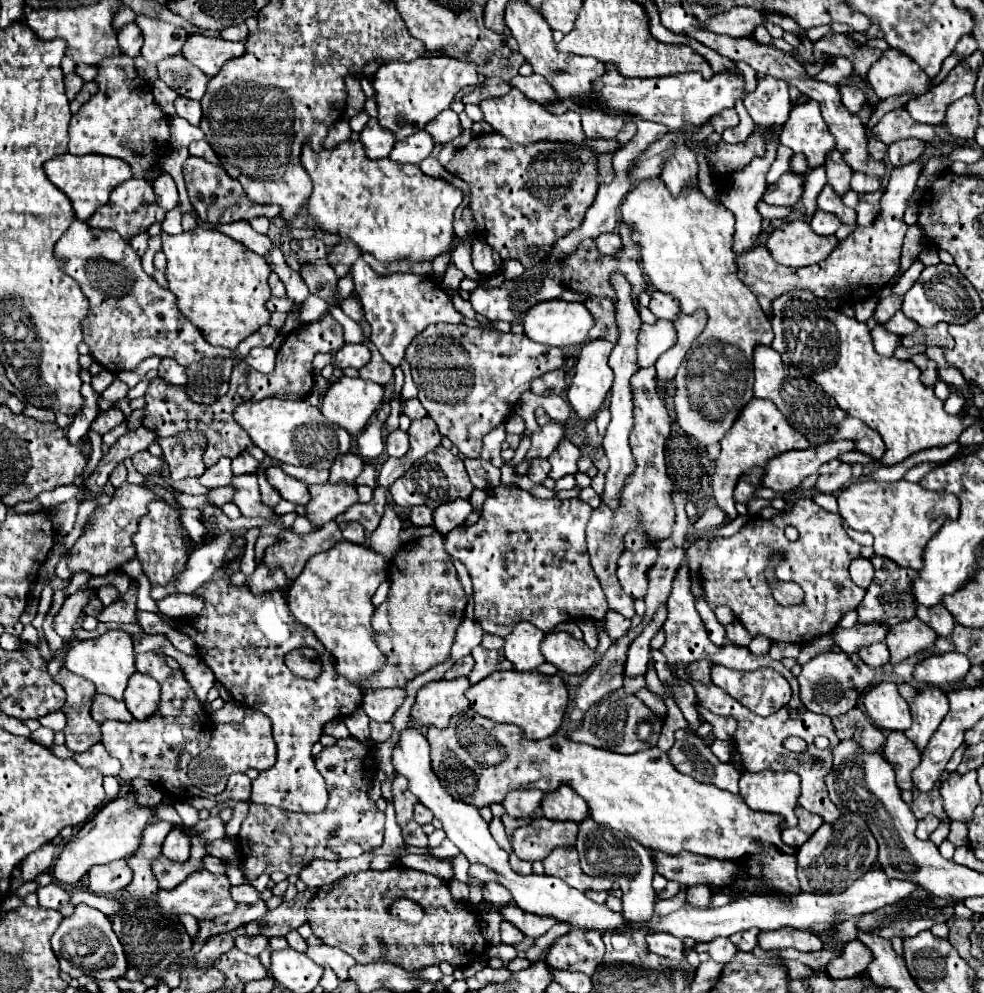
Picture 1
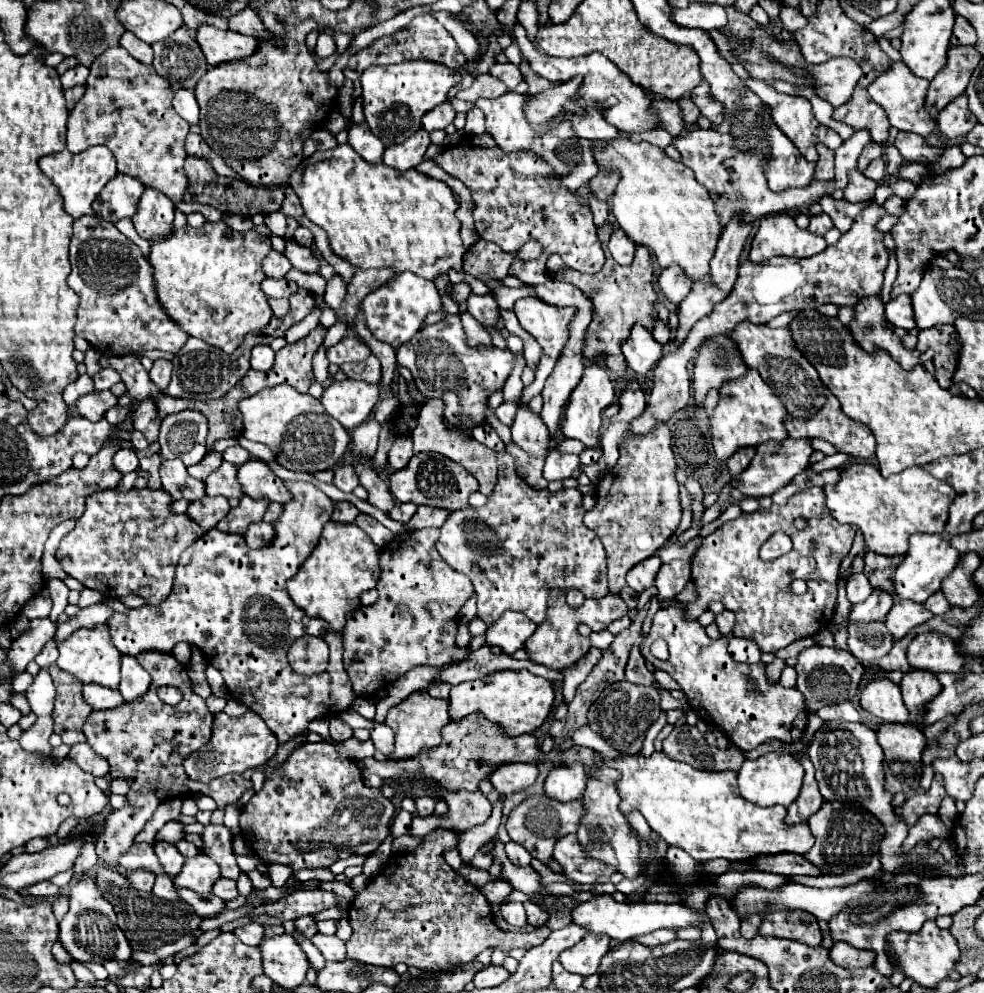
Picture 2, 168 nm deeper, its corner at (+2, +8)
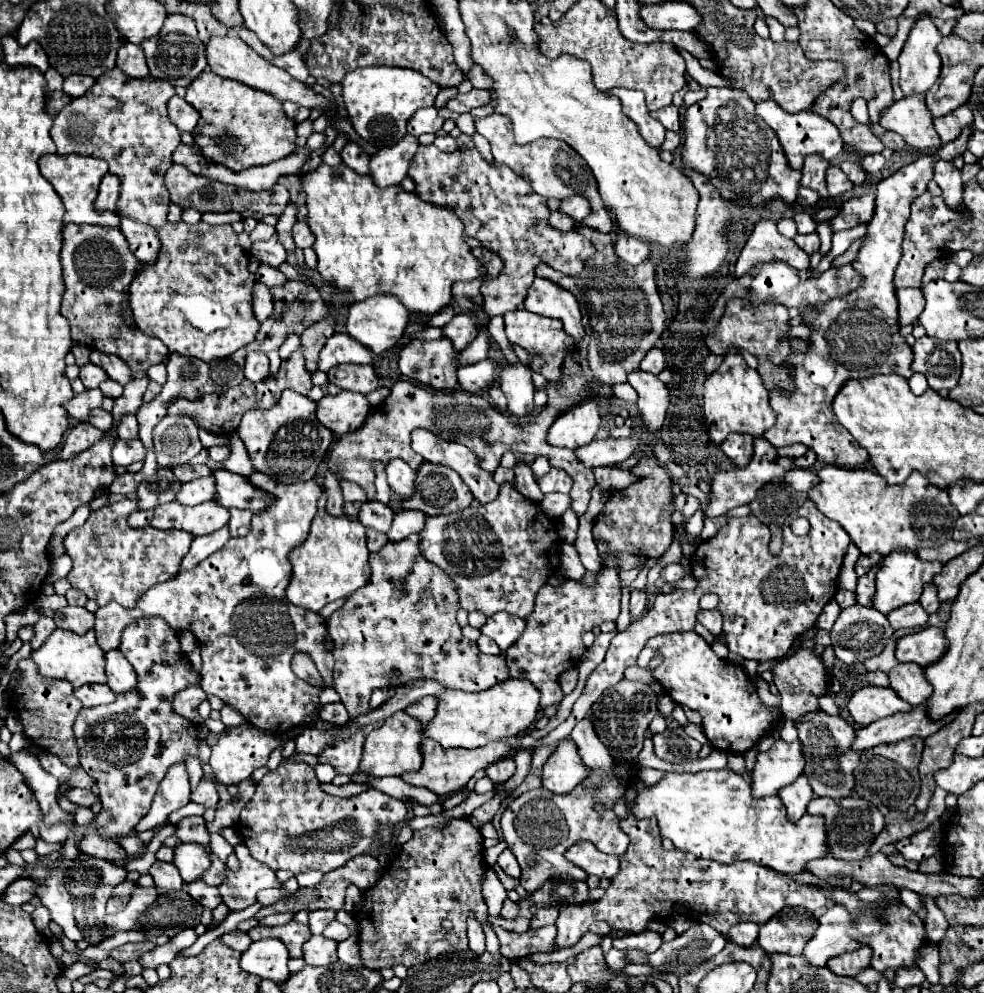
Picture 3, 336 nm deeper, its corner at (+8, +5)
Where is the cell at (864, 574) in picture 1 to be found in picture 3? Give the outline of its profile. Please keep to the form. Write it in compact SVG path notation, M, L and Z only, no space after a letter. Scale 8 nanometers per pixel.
M842 589L842 591L836 593L834 599L838 601L840 609L848 609L848 607L856 605L856 593L854 593L854 591L846 591L846 589Z

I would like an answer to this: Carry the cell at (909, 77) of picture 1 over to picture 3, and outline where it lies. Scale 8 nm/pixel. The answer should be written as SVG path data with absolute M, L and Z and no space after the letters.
M922 93L894 101L880 113L880 125L888 131L900 133L904 141L916 149L932 149L942 145L932 129L932 115L926 109Z

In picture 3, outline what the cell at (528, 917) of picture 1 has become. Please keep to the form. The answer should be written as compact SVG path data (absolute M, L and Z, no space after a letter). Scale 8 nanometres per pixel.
M550 907L550 909L538 909L534 913L534 917L530 919L530 929L538 929L538 927L546 927L546 925L552 925L558 917L558 909Z

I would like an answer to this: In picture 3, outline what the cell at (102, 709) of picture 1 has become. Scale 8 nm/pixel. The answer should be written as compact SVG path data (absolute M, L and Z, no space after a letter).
M84 685L74 689L74 695L82 701L84 707L96 707L96 705L108 705L116 699L112 689L108 685Z

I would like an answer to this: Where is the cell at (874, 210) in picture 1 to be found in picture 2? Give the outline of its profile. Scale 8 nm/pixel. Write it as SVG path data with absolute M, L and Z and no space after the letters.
M850 170L848 186L844 188L844 200L848 200L848 202L868 202L868 200L872 200L876 186L878 184L870 178L866 178L862 172Z

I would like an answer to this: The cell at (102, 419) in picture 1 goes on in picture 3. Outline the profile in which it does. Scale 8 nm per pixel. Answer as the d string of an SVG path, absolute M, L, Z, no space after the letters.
M86 389L78 395L74 395L68 403L64 403L64 409L68 415L72 415L76 421L88 421L88 413L102 405L102 391L100 389Z

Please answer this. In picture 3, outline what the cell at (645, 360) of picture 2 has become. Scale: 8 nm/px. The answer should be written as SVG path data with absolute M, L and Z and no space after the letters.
M634 369L628 373L628 383L638 393L638 409L642 415L642 423L656 431L662 427L670 403L668 387L654 375L642 369Z

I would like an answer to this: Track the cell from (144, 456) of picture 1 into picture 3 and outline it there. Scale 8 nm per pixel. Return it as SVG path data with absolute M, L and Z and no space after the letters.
M126 415L126 419L122 419L122 425L118 427L118 437L130 441L130 439L136 439L138 437L136 431L138 431L136 415Z

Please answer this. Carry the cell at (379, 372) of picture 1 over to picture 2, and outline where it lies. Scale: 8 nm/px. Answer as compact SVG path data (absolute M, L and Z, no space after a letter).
M376 356L366 358L364 362L354 362L354 364L342 364L340 366L344 370L344 374L352 380L364 380L368 384L378 384L380 382L380 362Z

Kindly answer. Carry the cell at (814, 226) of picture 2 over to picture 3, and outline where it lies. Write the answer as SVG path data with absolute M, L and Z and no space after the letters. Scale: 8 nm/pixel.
M808 233L808 235L796 235L796 239L794 239L796 243L798 243L798 247L802 247L806 253L814 253L814 251L818 251L820 249L820 237L818 237L818 233Z

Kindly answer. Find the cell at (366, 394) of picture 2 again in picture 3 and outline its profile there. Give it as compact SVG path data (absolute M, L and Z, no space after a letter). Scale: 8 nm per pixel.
M340 391L338 395L326 395L318 401L316 417L334 435L356 431L366 421L370 403L366 395L354 391Z

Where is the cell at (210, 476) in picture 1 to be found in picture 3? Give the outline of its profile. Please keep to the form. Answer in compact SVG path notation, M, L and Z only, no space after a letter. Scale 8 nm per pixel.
M184 465L184 467L174 467L172 469L174 475L186 483L186 481L192 481L192 479L198 479L198 477L204 477L204 475L210 475L210 467L208 465Z

